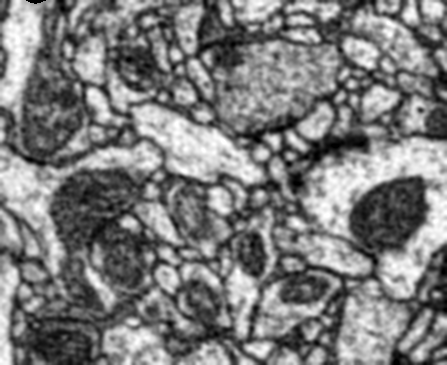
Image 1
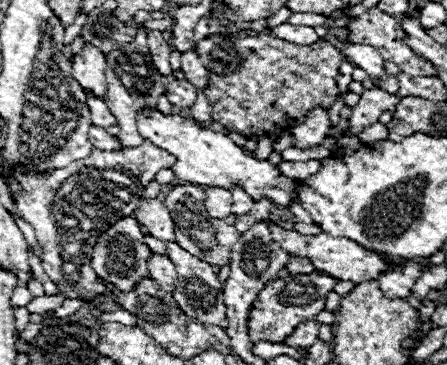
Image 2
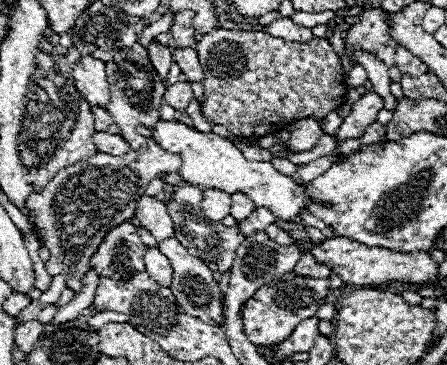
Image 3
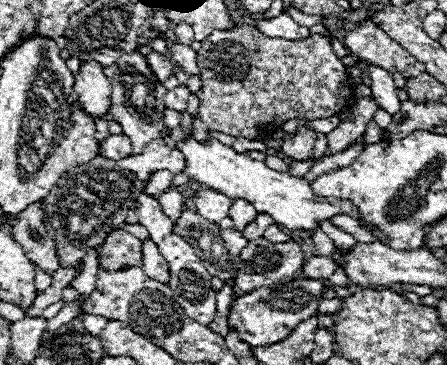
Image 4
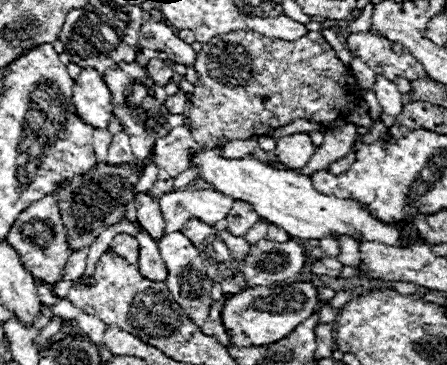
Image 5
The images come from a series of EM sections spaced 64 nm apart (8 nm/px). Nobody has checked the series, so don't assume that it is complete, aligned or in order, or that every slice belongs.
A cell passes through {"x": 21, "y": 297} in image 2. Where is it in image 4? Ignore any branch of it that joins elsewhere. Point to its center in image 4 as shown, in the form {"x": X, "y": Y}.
{"x": 12, "y": 312}

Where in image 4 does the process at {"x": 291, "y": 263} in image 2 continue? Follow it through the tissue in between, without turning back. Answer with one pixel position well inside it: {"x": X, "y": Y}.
{"x": 317, "y": 267}

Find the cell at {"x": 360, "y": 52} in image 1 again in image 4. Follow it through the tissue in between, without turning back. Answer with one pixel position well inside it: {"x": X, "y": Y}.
{"x": 383, "y": 88}

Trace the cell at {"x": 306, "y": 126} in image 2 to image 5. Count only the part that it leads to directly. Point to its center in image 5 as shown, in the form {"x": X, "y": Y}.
{"x": 295, "y": 151}

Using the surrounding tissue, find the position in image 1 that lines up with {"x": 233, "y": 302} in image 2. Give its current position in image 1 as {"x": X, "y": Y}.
{"x": 233, "y": 302}

